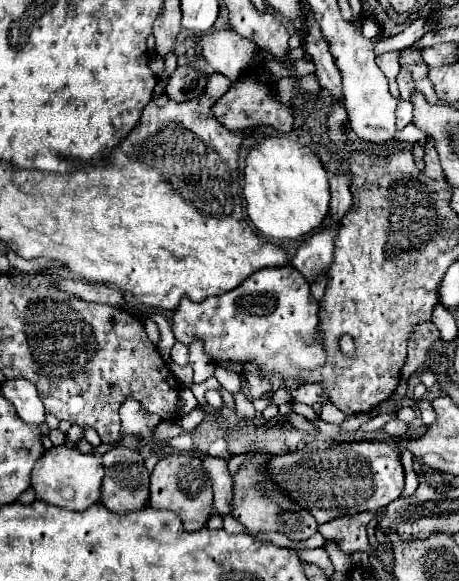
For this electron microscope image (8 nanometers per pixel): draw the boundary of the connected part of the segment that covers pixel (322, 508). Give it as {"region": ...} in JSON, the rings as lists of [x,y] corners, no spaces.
{"region":[[[312,438],[292,454],[274,456],[268,464],[268,472],[278,484],[282,484],[282,488],[286,488],[286,492],[290,492],[290,498],[298,500],[302,508],[312,512],[318,524],[338,516],[386,506],[390,500],[396,500],[404,488],[400,454],[388,442],[376,438],[360,442]]]}

